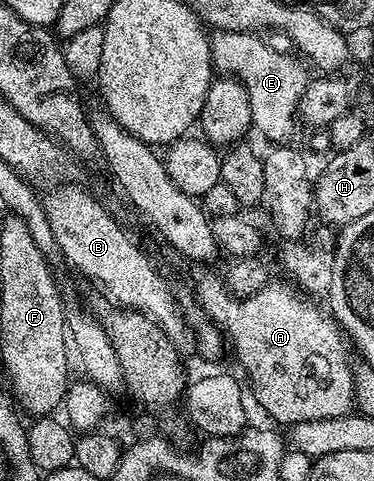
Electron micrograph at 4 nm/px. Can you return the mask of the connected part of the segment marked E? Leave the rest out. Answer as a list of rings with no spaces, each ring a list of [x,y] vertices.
[[[215,31],[209,37],[210,63],[213,71],[239,80],[244,86],[246,97],[252,108],[252,128],[270,140],[286,140],[294,128],[298,116],[298,103],[308,83],[291,57],[277,53],[265,45],[263,37],[253,32]]]

